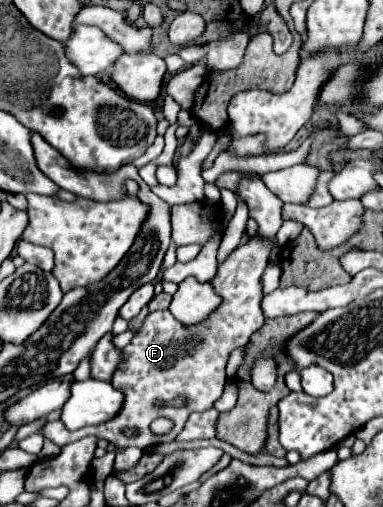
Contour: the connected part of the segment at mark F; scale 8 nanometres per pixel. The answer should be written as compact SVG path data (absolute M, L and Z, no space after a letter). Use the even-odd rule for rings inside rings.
M244 174L236 188L238 196L246 200L250 208L250 218L258 222L258 236L250 238L246 244L240 244L220 266L216 276L212 278L212 288L222 296L222 304L206 318L202 324L182 324L178 322L170 310L158 310L150 312L142 324L142 328L134 334L132 342L124 348L126 362L120 366L120 370L114 374L114 388L118 388L122 394L126 394L126 400L122 404L122 412L100 426L86 426L76 432L70 432L64 428L60 420L46 424L44 436L52 440L58 446L70 444L84 436L98 436L106 438L110 444L118 448L148 448L162 442L172 442L176 434L184 428L186 416L192 412L204 412L212 408L214 400L220 398L224 384L226 384L226 364L232 354L232 350L242 348L248 344L250 336L264 324L264 312L262 312L262 274L270 262L270 254L276 244L276 232L282 226L282 200L274 196L260 176L256 174ZM176 396L182 396L186 400L184 406L166 406L156 408L156 400L170 402ZM156 418L170 418L174 422L174 428L168 434L154 434L150 430L150 424ZM120 422L120 424L118 424ZM130 422L130 424L124 424ZM130 426L138 430L138 436L126 438L122 436L122 428Z

